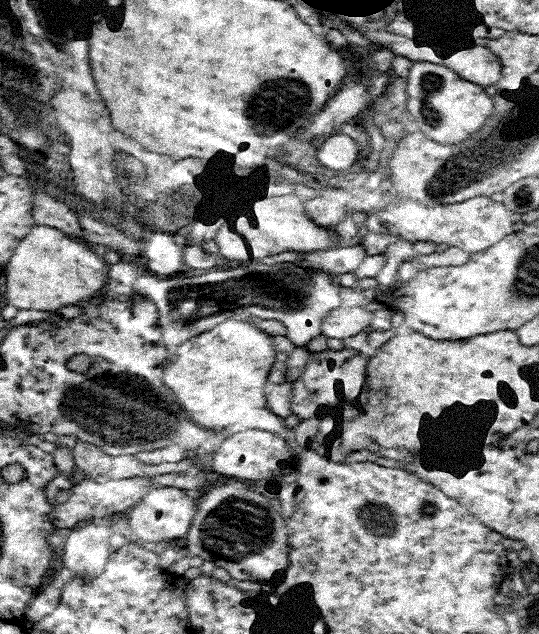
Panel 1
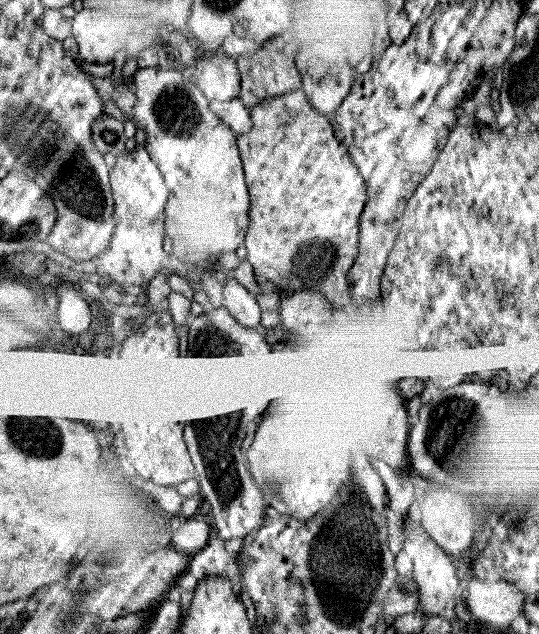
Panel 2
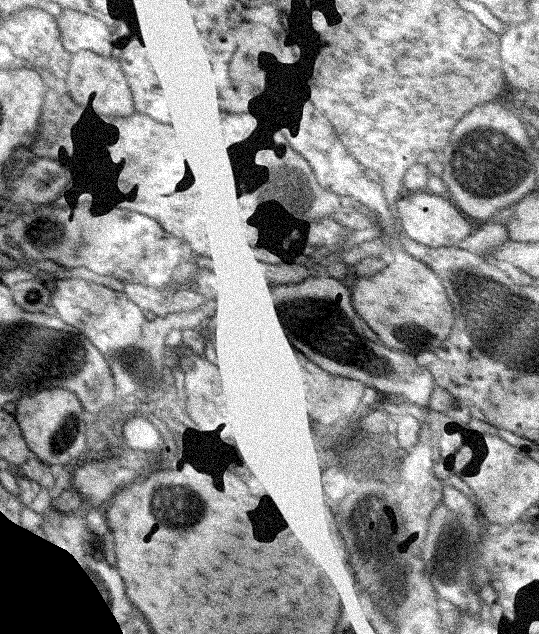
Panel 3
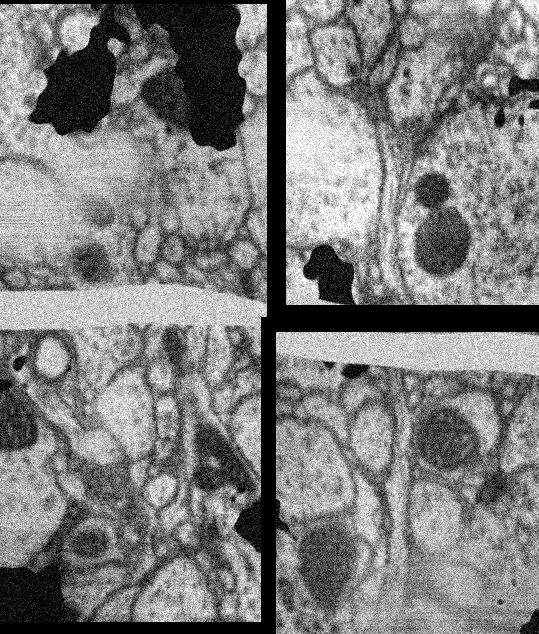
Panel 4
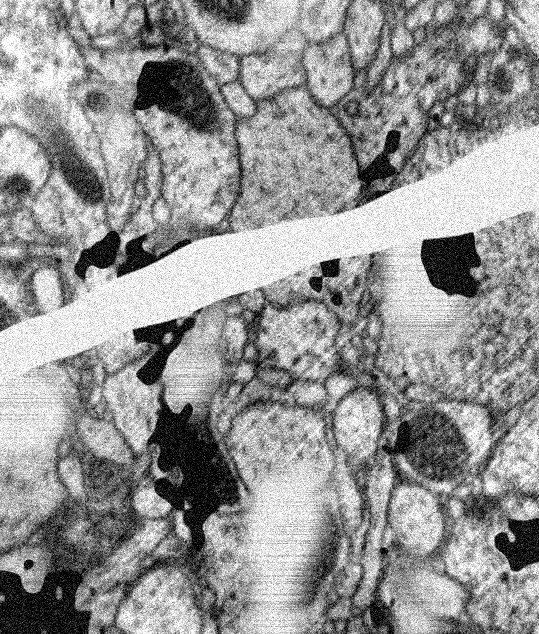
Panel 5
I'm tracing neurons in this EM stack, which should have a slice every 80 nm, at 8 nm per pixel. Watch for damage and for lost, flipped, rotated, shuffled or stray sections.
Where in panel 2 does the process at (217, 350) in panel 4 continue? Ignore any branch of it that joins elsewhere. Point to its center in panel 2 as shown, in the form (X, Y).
(243, 305)

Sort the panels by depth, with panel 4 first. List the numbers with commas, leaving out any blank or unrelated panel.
4, 5, 1, 2, 3

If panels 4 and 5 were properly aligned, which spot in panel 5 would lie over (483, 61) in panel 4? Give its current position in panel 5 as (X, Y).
(461, 77)

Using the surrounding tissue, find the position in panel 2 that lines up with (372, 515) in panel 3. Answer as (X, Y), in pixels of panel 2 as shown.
(116, 556)

